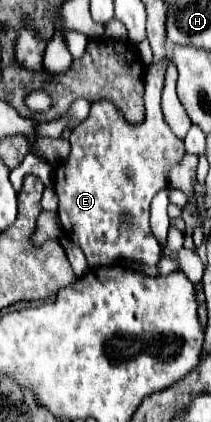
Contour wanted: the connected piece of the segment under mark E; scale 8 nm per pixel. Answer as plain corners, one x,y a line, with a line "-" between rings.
166,60
158,66
148,66
146,118
142,124
128,124
116,104
98,100
92,104
90,116
80,128
74,128
74,136
70,138
72,152
62,164
64,176
54,186
60,198
58,216
64,232
82,248
90,266
116,264
118,258
156,266
160,260
162,248
150,228
150,202
168,184
170,166
184,156
184,142
160,118
164,68

